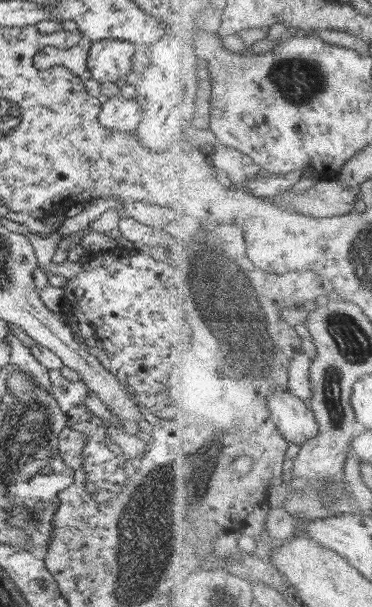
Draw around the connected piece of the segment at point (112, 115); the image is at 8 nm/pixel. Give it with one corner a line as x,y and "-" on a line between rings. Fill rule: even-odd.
121,96
108,98
100,107
98,114
99,124
107,131
129,132
136,127
140,117
141,107
133,99
124,99

